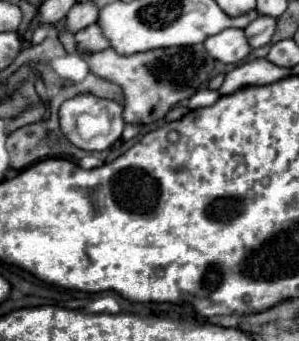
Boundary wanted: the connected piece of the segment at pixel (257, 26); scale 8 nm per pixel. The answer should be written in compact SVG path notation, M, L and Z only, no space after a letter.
M262 16L262 18L252 20L244 28L244 36L246 36L246 40L252 48L260 48L260 46L270 42L270 38L274 34L274 28L276 28L276 20L268 18L268 16Z

